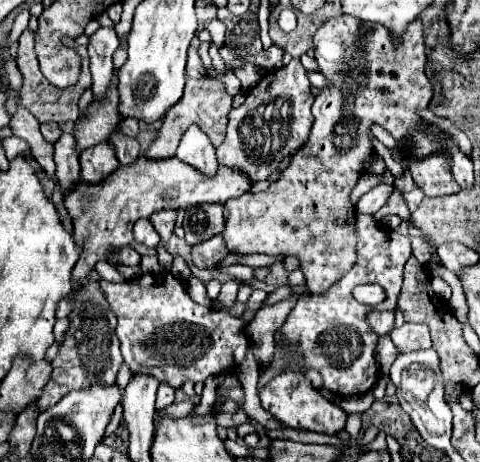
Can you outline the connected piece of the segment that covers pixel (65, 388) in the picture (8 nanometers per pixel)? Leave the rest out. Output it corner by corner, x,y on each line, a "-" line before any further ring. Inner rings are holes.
95,272
95,276
91,276
91,280
79,292
71,292
69,300
73,304
71,326
67,330
63,346
59,346
57,358
51,362
53,372
51,372
47,386
43,388
41,398
37,400
39,410
51,408
51,404
57,404
71,390
83,390
93,384
113,386
117,380
117,372
123,366
119,340
115,336
117,318
107,308
107,302
103,300
97,272

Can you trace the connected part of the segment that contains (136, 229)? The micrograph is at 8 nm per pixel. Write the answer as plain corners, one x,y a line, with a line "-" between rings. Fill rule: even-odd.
137,220
133,226
133,234
135,234
135,242
139,242
147,248
157,248
157,244
159,244
159,234
155,232
155,228
149,220

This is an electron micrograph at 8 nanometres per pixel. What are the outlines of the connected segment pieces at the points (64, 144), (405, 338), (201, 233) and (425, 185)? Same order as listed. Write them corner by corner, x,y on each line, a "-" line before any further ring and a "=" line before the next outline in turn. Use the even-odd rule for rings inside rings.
63,134
55,144
55,164
61,188
67,188
67,184
75,184
75,180
79,180
79,154
81,152
73,134
=
403,324
401,328
393,328
389,336
401,354
431,348
429,328
425,324
=
201,204
201,206
187,208
183,228
185,228
185,240
189,246
201,244
221,234
225,228
223,206
221,204
=
431,152
429,156
415,160
409,166
409,172
425,196
445,196
461,190
449,174
447,158
441,154

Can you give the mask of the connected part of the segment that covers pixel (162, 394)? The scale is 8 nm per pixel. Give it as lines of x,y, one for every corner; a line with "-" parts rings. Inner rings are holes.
161,384
157,390
157,408
167,408
169,404
173,404
173,398
175,398
175,392
171,392
171,388

